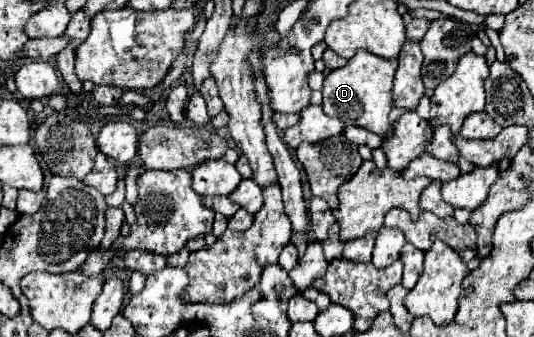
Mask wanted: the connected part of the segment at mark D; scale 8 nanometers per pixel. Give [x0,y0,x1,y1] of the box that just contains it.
[323,50,397,136]

